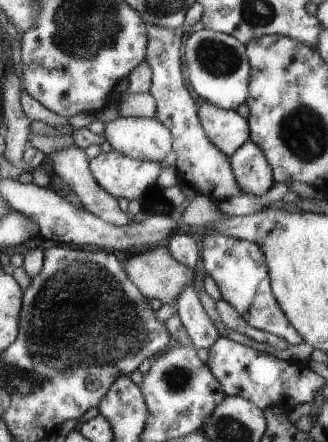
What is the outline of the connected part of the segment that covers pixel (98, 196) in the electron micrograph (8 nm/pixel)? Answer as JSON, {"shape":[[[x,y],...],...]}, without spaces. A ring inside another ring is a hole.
{"shape":[[[70,147],[70,149],[54,151],[49,156],[53,173],[68,183],[70,189],[79,196],[88,213],[116,227],[122,227],[131,221],[131,217],[118,206],[117,198],[98,185],[82,148]]]}

